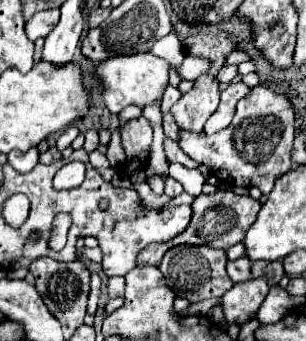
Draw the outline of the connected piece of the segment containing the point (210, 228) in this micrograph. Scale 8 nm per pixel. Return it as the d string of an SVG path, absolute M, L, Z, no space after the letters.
M216 190L214 194L200 194L192 202L192 220L190 220L188 228L184 232L180 232L180 236L176 236L176 240L170 240L168 244L150 244L148 248L144 248L144 252L140 252L140 256L138 256L138 266L144 266L144 264L160 266L164 252L168 252L170 248L174 248L178 244L192 244L192 246L204 244L204 246L228 250L230 246L244 240L246 230L256 220L260 208L262 208L260 200L254 200L248 194L238 196L230 190Z

